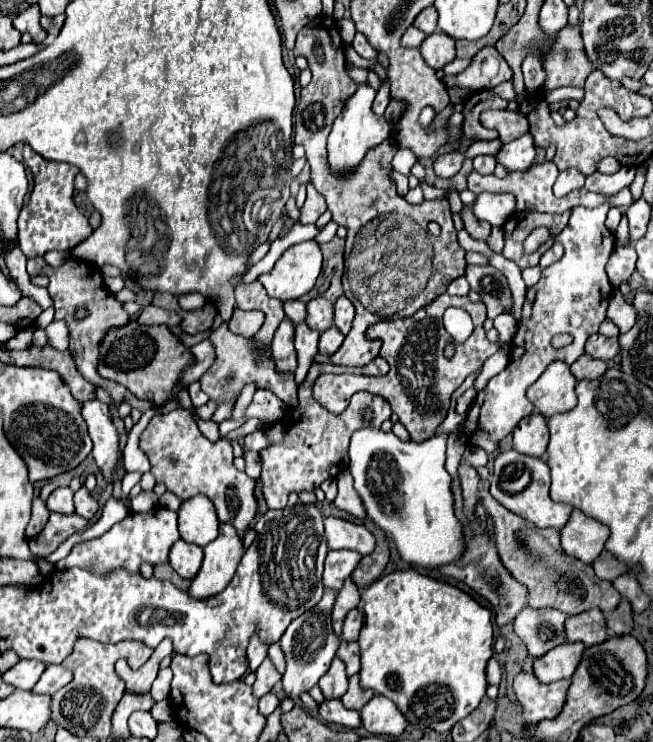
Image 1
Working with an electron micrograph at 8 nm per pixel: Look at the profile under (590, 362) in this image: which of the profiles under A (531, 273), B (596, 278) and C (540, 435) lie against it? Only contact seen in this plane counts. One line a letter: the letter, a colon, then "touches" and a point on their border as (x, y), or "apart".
A: apart
B: touches (577, 358)
C: apart

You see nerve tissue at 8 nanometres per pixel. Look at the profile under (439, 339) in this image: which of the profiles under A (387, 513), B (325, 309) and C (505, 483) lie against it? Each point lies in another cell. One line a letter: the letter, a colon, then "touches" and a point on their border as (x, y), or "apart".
A: touches (422, 441)
B: apart
C: apart

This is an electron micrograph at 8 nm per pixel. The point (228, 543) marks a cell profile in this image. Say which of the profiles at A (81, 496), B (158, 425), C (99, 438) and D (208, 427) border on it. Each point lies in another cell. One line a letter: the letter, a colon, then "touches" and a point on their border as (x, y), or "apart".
A: apart
B: touches (232, 526)
C: apart
D: apart

